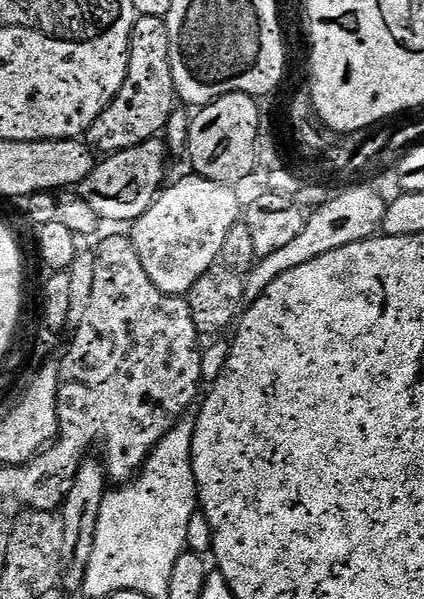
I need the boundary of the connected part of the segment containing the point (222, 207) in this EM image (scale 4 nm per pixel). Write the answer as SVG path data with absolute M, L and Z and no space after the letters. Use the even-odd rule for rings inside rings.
M190 175L172 188L166 186L152 208L134 222L133 240L154 285L162 293L186 296L206 272L218 262L219 252L226 250L226 240L235 224L241 221L239 197L230 185Z

